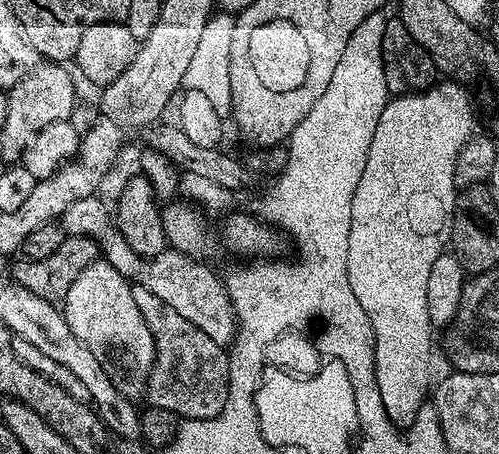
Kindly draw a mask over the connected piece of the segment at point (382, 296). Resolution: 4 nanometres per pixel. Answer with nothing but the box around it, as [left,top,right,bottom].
[346,84,477,426]

